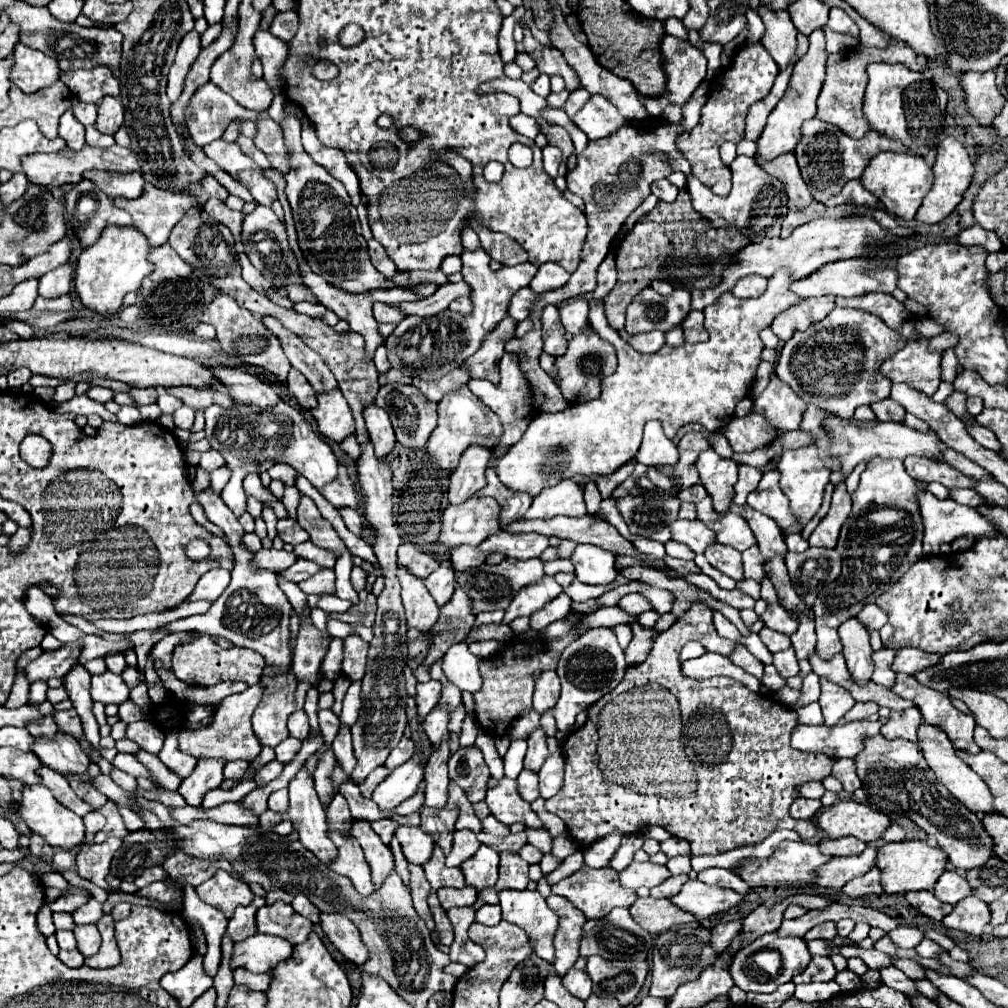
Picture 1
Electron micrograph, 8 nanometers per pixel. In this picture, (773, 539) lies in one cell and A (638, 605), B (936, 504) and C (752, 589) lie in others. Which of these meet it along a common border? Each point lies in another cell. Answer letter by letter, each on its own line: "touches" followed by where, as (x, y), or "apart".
A: apart
B: apart
C: apart

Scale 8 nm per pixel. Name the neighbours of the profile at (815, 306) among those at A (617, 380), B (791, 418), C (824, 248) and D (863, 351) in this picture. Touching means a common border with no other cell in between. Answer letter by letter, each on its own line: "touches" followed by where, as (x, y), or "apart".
A: touches (782, 311)
B: apart
C: apart
D: touches (809, 326)

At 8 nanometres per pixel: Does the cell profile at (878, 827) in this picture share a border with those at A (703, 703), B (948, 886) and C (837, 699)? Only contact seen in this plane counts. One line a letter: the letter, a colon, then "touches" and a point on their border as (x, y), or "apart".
A: touches (817, 825)
B: apart
C: apart

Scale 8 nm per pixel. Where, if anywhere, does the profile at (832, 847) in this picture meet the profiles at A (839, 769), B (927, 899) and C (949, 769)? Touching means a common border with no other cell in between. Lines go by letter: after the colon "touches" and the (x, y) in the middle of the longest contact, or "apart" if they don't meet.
A: apart
B: apart
C: apart

